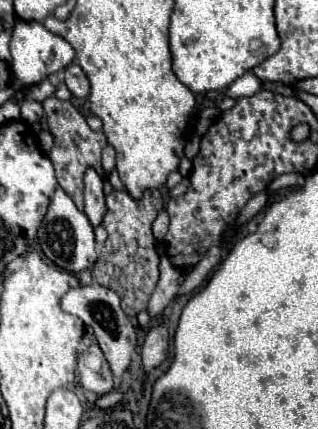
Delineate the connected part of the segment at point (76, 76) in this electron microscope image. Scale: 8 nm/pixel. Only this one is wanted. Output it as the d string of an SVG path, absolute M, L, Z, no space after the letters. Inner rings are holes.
M71 63L65 69L65 85L75 97L87 97L89 95L89 81L83 69L77 63Z

